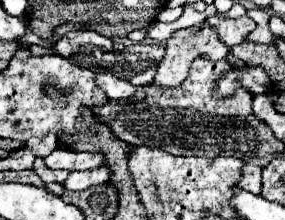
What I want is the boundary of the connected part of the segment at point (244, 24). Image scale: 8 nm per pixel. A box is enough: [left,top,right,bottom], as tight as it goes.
[207,16,256,48]

